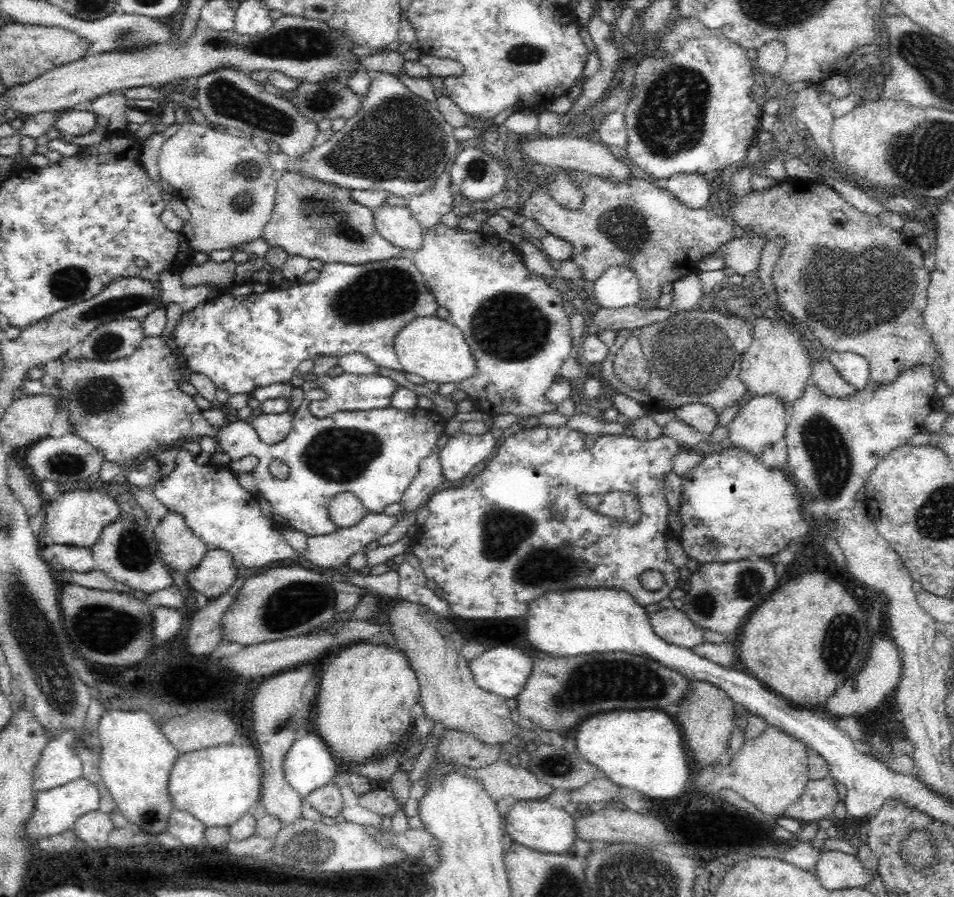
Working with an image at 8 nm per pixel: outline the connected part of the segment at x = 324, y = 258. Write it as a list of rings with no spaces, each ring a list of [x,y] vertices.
[[[284,172],[277,180],[275,202],[272,219],[262,237],[271,247],[282,245],[289,255],[318,259],[326,264],[366,264],[404,258],[404,249],[384,239],[375,227],[373,212],[354,203],[348,188],[324,184],[295,172]]]

